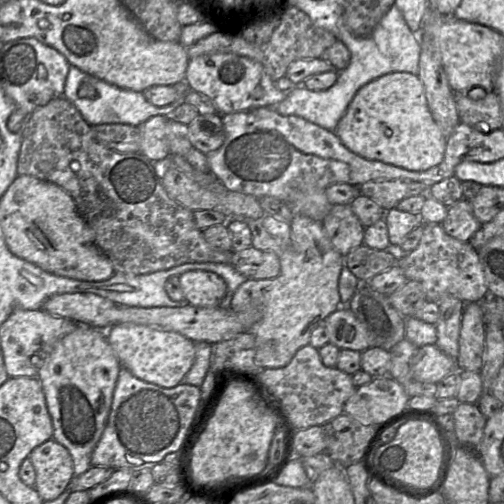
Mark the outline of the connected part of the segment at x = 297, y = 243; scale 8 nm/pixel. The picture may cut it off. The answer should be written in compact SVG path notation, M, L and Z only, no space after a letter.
M298 212L294 213L293 219L290 222L291 231L290 231L290 238L289 238L289 246L286 247L281 247L281 245L278 243L278 240L276 240L276 238L274 238L266 231L266 229L262 225L261 219L253 219L253 218L229 218L229 219L244 219L247 222L252 233L252 246L259 250L272 251L278 256L280 260L281 272L277 277L270 278L270 279L247 279L245 282L243 282L233 294L230 309L233 310L234 312L241 312L242 310L246 310L248 307L259 307L259 309L261 310L261 318L248 331L246 331L246 332L251 332L255 336L255 363L260 368L284 367L292 360L295 353L301 347L310 343L311 333L312 330L316 327L316 325L320 322L323 322L331 313L333 313L339 307L341 307L338 284L339 284L339 277L341 271L345 265L345 257L334 248L330 238L328 237L324 229L322 222L316 221Z

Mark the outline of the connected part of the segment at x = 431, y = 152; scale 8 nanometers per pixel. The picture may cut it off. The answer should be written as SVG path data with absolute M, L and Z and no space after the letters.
M409 72L385 74L356 93L340 119L335 134L355 154L410 171L426 171L445 158L447 137L429 110L425 87Z

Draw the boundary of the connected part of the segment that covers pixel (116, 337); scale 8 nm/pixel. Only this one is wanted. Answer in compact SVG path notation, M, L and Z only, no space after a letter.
M114 324L106 338L121 366L137 378L164 388L182 383L195 359L195 342L174 331L165 331L140 324Z

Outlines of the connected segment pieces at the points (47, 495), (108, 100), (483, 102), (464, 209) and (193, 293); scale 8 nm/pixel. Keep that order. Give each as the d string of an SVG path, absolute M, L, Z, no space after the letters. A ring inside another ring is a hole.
M55 439L34 448L29 457L36 474L34 488L44 501L56 499L70 487L74 477L73 460Z
M71 65L65 83L64 96L76 107L83 119L91 126L113 123L140 126L156 115L169 117L178 106L185 103L185 96L190 88L185 82L178 83L175 87L178 91L178 98L170 105L159 107L151 104L143 92L120 88ZM85 82L89 82L94 86L98 98L79 97L79 89Z
M495 91L488 92L481 100L473 100L466 94L456 94L456 104L460 122L484 133L502 128L501 103Z
M462 199L448 207L447 217L441 225L448 235L469 242L483 224L475 217L470 201Z
M189 270L179 276L185 301L197 307L216 307L227 292L224 279L205 270Z

